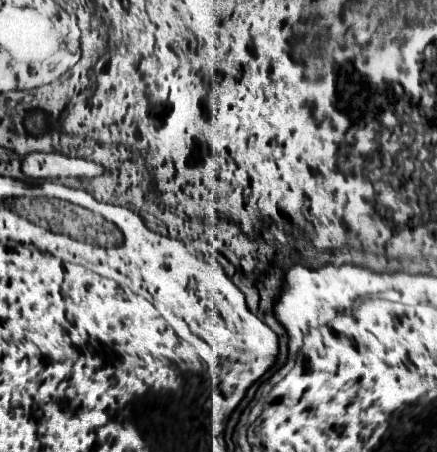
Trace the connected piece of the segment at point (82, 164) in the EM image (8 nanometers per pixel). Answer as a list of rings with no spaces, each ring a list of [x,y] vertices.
[[[28,154],[22,160],[22,172],[30,178],[98,178],[108,172],[98,162],[84,158],[68,158],[64,154]]]

